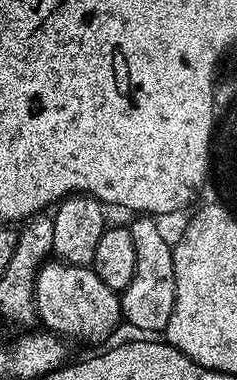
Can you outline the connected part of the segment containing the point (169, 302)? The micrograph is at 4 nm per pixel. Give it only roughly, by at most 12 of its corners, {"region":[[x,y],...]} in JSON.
{"region":[[155,218],[128,225],[135,277],[121,318],[164,332],[175,309],[174,248]]}

